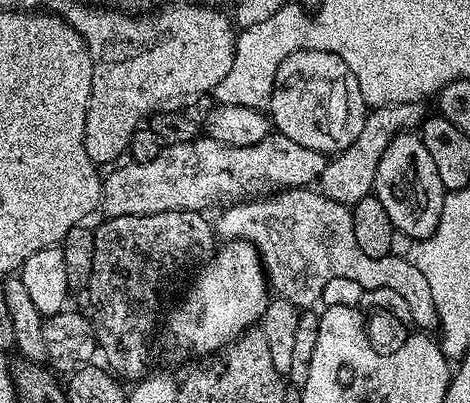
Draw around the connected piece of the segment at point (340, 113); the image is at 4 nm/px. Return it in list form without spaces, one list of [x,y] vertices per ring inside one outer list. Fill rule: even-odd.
[[[301,50],[297,54],[289,54],[289,58],[281,62],[273,82],[269,105],[269,119],[278,135],[293,138],[293,142],[309,150],[338,154],[357,142],[357,134],[361,134],[361,126],[365,126],[368,111],[361,86],[357,86],[357,78],[353,78],[353,70],[349,70],[349,66],[345,66],[337,54],[329,54],[325,50]]]

